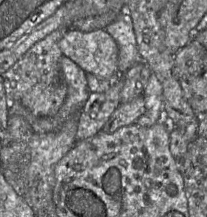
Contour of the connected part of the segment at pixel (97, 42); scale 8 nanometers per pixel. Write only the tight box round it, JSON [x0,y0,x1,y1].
[59,28,118,79]

